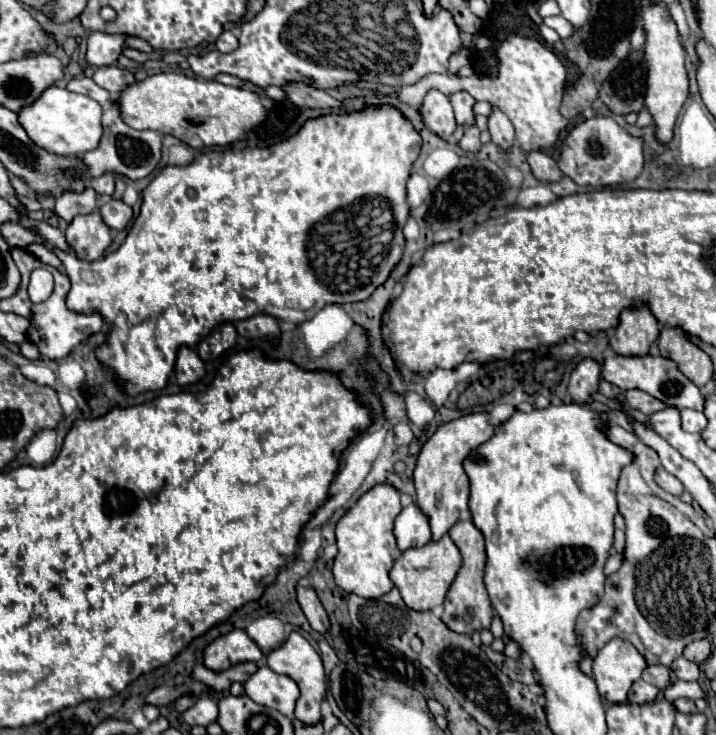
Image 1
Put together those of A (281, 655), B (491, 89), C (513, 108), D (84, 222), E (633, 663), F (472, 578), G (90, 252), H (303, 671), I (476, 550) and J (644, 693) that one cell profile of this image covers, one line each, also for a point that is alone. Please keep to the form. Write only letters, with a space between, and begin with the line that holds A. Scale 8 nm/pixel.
A H
B C
D G
E
F I
J

